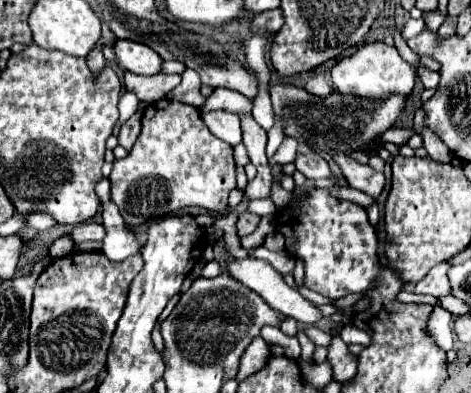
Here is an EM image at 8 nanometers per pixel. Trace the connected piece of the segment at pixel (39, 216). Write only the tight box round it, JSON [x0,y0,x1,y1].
[25,212,55,232]

